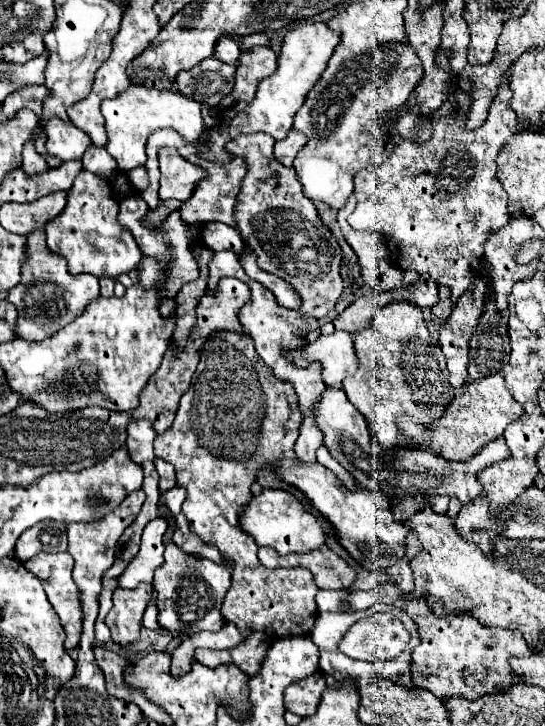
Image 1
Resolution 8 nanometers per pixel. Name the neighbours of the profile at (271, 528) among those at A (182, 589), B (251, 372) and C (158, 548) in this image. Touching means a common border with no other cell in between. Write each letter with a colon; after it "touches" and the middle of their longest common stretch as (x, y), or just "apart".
A: apart
B: touches (242, 528)
C: apart

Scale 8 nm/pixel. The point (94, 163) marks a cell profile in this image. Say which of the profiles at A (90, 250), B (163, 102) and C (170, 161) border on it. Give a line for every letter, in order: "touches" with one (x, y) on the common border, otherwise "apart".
A: touches (95, 174)
B: touches (112, 157)
C: apart

